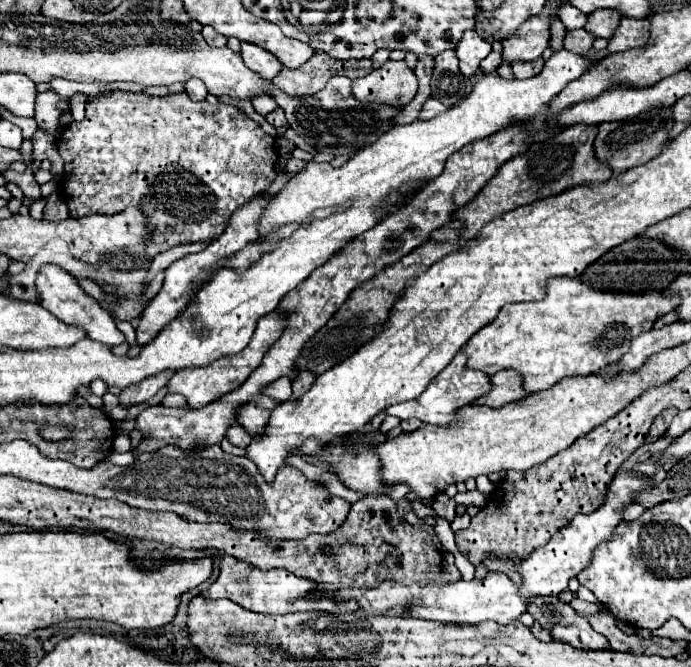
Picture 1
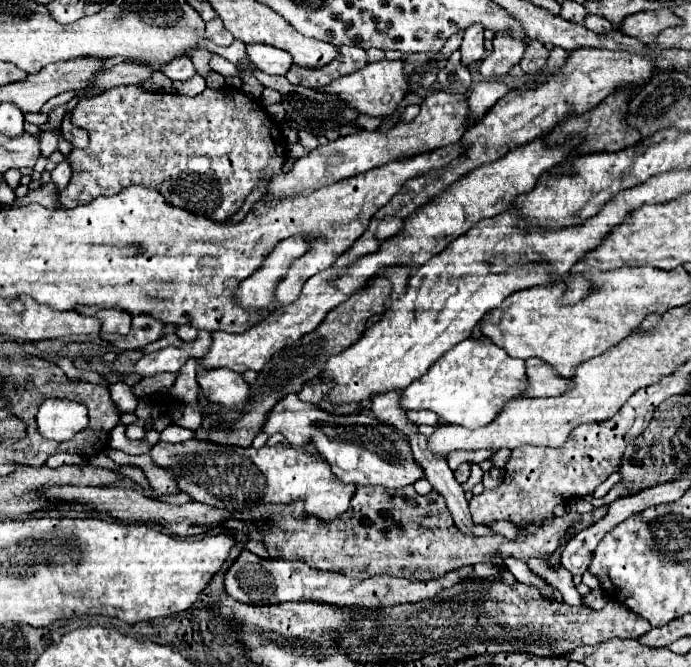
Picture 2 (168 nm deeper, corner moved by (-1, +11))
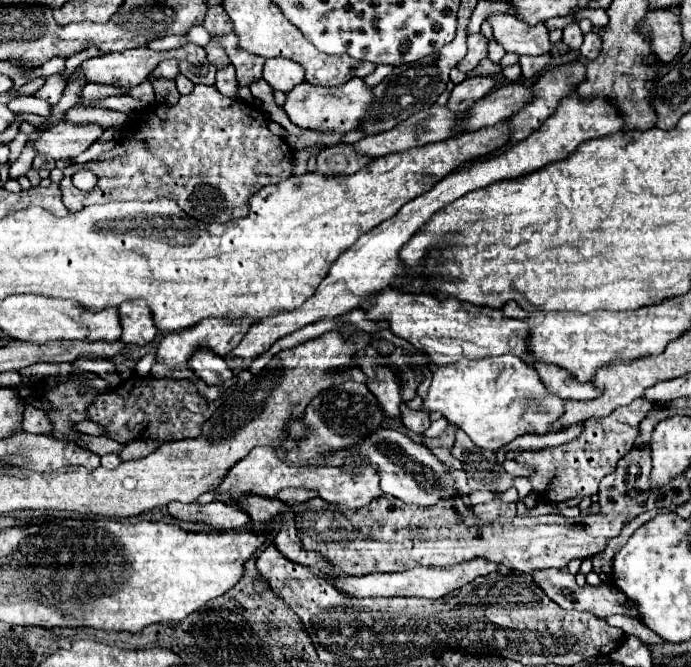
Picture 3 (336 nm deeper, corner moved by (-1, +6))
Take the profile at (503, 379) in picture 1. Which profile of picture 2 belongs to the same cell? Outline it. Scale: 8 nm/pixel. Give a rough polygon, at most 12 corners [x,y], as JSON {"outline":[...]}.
{"outline":[[538,358],[526,360],[530,398],[560,396],[570,380]]}

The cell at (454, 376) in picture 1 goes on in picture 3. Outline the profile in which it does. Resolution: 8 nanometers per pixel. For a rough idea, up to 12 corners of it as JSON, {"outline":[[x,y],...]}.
{"outline":[[520,357],[440,365],[422,411],[482,449],[546,433],[564,399]]}

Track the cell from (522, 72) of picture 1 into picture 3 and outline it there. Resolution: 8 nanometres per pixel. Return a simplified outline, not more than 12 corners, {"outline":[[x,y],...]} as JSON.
{"outline":[[550,55],[520,57],[522,77],[534,79],[550,65]]}

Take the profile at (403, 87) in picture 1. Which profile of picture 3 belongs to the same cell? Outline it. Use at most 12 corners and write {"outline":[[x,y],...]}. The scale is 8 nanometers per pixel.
{"outline":[[360,77],[340,87],[306,81],[284,111],[302,129],[348,133],[374,105]]}

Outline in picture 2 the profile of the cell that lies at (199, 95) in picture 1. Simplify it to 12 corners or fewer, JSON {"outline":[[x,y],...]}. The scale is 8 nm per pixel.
{"outline":[[174,58],[162,70],[170,80],[188,80],[196,74],[192,60]]}

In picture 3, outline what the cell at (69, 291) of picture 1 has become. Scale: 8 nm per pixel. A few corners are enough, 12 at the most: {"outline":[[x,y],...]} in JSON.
{"outline":[[146,305],[118,307],[124,343],[146,345],[158,335]]}

